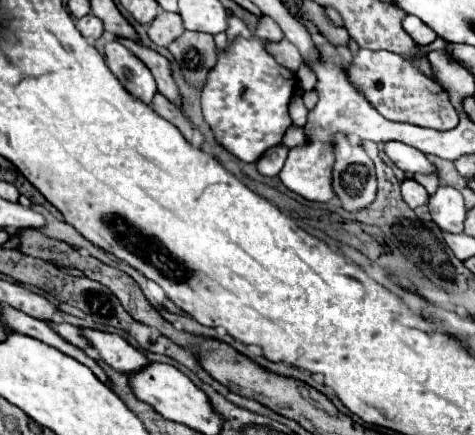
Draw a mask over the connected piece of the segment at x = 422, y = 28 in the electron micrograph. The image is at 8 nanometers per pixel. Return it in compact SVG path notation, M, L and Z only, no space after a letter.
M405 16L403 22L401 22L403 30L421 46L427 46L431 42L435 42L437 34L433 34L433 30L429 30L429 26L425 26L421 20L413 18L413 16Z

